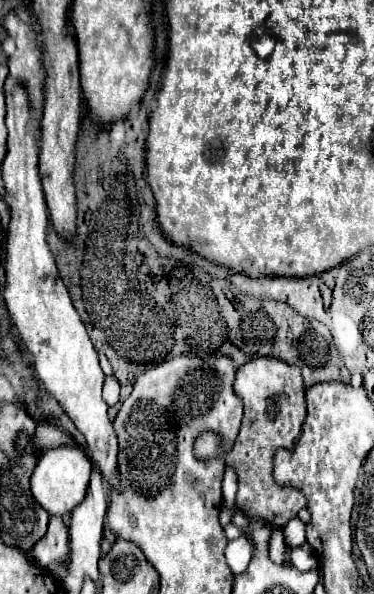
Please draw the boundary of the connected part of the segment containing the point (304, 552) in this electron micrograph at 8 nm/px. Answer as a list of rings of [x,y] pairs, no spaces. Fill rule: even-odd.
[[[308,543],[296,547],[296,551],[290,555],[290,559],[292,559],[292,565],[300,571],[310,571],[310,569],[318,567],[316,553],[312,551],[312,547],[308,547]]]

